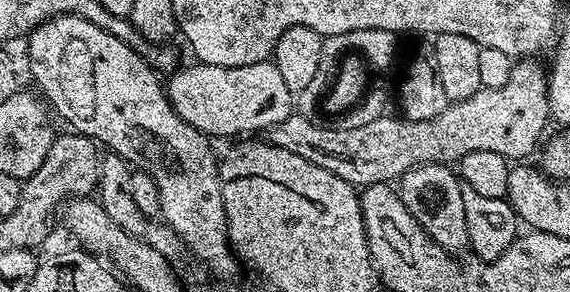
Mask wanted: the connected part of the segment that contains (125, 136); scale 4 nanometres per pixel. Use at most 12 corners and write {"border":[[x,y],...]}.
{"border":[[77,16],[27,37],[51,111],[148,172],[159,215],[234,271],[218,156],[147,59]]}

